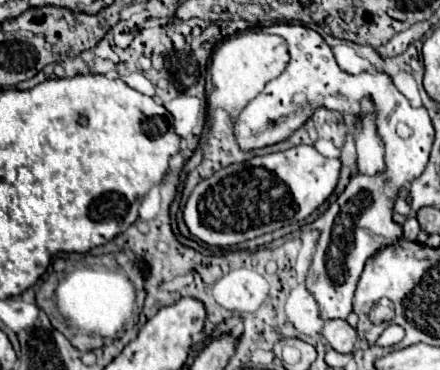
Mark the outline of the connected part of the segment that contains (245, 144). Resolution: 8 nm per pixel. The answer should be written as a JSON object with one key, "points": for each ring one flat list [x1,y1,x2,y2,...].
{"points":[[274,24,270,28,264,28,264,32,278,34,286,40,290,62,286,70,278,78,270,80,264,90,240,112,234,124,234,136,240,150,258,150,286,140,290,134,302,128,312,112,318,108,350,112,360,120,362,94,370,94,376,102,376,126,386,146,384,174,352,176,344,194,334,204,330,204,330,208,316,222,302,228,302,232,318,232,316,250,312,254,312,264,306,274,306,288,318,302,320,318,346,318,352,312,354,290,366,260,378,250,394,244,402,236,402,226,392,222,392,202,398,194,398,188,404,182,414,180,414,176,410,176,410,110,416,108,410,106,408,98,398,92,390,76,382,72,348,74,340,70,332,56,332,48,316,30,300,24]]}

